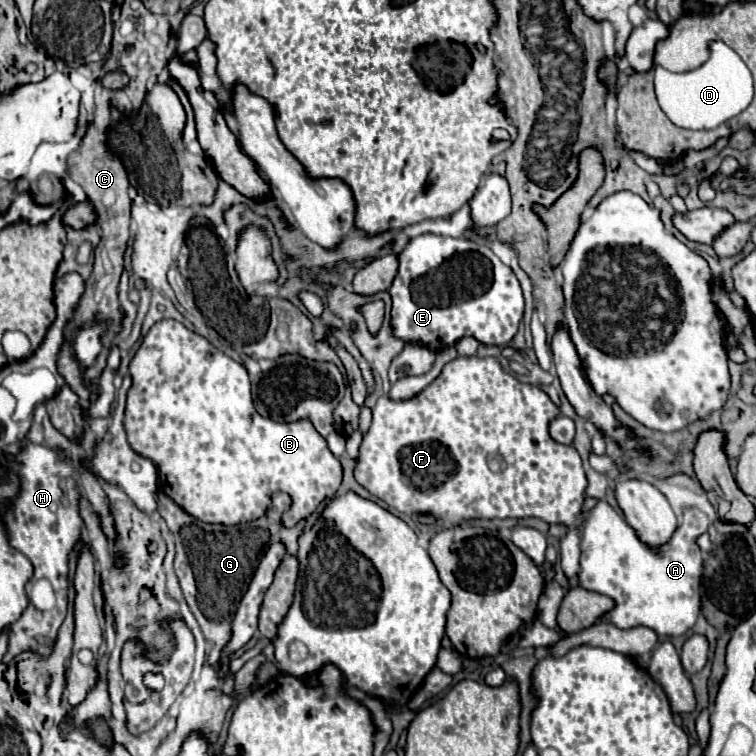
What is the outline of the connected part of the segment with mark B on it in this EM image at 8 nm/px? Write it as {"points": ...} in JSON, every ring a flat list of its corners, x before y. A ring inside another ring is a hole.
{"points":[[160,320,156,322,148,334,142,338,142,344,138,348,138,352,134,354,132,362,130,362,130,374,132,374,132,386,128,390,128,398,126,398,126,434,128,434,128,442,130,446,150,458,156,468,158,474,164,478,166,486,162,486,162,490,190,516,194,516,200,522,208,522,208,524,226,524,226,526,234,526,240,522,250,522,256,520,260,516,266,514,272,494,282,490,288,492,292,498,292,508,288,510,288,528,296,526,300,520,304,520,308,514,312,514,326,498,334,496,340,482,342,482,342,466,338,462,338,458,330,452,326,440,316,432,316,428,310,424,310,420,298,420,298,422,290,422,290,424,280,424,274,422,270,418,262,418,252,404,252,396,250,396,250,380,248,380,248,372,244,366,240,366,236,360,232,360,230,356,226,356,222,350,214,348,206,338,202,338,200,334,188,330,182,322,176,320]]}

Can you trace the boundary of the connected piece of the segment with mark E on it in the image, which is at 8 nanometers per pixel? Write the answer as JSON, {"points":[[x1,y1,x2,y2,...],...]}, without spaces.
{"points":[[420,234,408,242,408,246,398,254,398,260,400,268,390,288,392,328,394,336,402,338,404,342,418,342,438,352,446,346,456,344,464,336,474,336,478,342,488,346,506,346,518,332,518,324,524,314,520,284,514,272,488,246,476,244,474,240,466,238]]}

